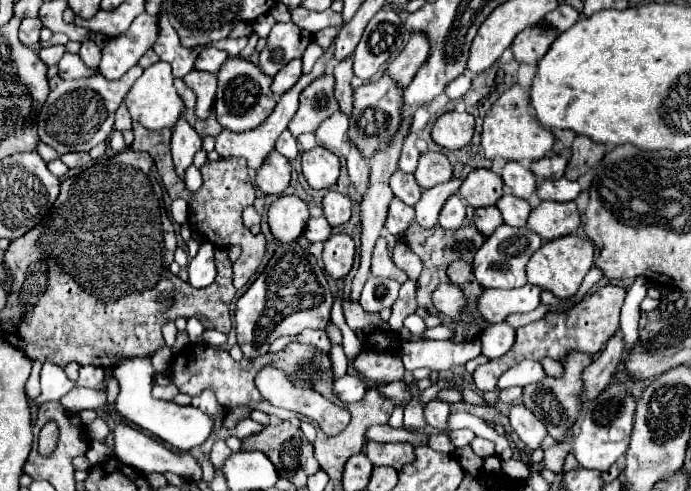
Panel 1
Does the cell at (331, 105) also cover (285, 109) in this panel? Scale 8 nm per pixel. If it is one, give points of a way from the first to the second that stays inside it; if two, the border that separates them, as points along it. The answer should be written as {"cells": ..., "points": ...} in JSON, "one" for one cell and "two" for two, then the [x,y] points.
{"cells":"two","points":[[288,129],[289,122],[297,113],[301,92],[304,92],[304,89],[313,83],[313,80],[324,76],[326,73]]}

